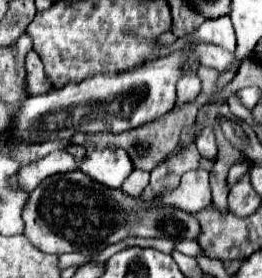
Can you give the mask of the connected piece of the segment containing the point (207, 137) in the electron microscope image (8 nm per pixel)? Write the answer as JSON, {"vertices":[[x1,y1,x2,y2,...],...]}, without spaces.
{"vertices":[[204,127,204,129,200,131,198,139,196,139,196,145,198,145,198,151,200,151,204,157,208,157,208,159,216,157,218,145,216,145,216,139,214,139,214,129,212,129,212,127]]}

